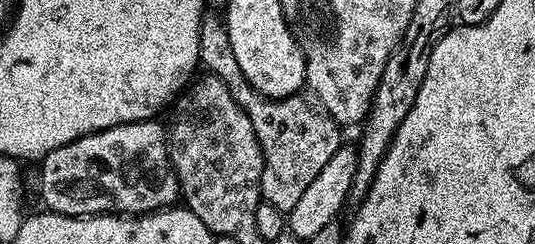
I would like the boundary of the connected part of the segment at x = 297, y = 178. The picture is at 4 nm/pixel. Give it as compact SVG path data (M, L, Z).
M205 16L201 19L199 62L202 67L205 66L204 69L208 73L214 74L216 78L223 80L223 84L227 84L227 88L231 92L231 96L235 96L239 108L243 108L243 112L247 112L247 116L251 120L251 128L255 128L255 136L259 140L265 161L261 173L261 197L263 201L283 212L291 211L302 198L303 192L310 187L315 176L326 167L327 160L335 156L336 150L343 145L342 127L338 126L337 121L330 114L326 114L324 110L314 105L308 97L305 97L306 99L301 98L302 96L265 98L255 88L251 88L247 76L243 76L243 68L239 68L239 63L235 61L235 52L231 52L229 33L220 17L209 18L209 16Z

